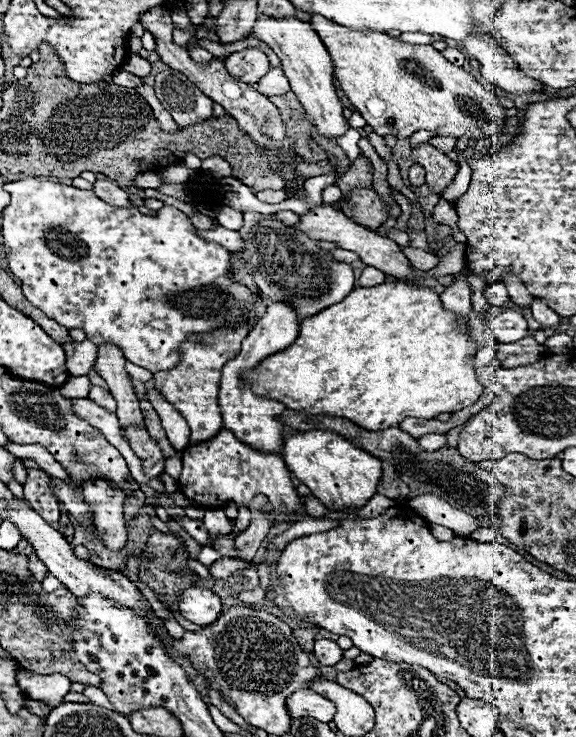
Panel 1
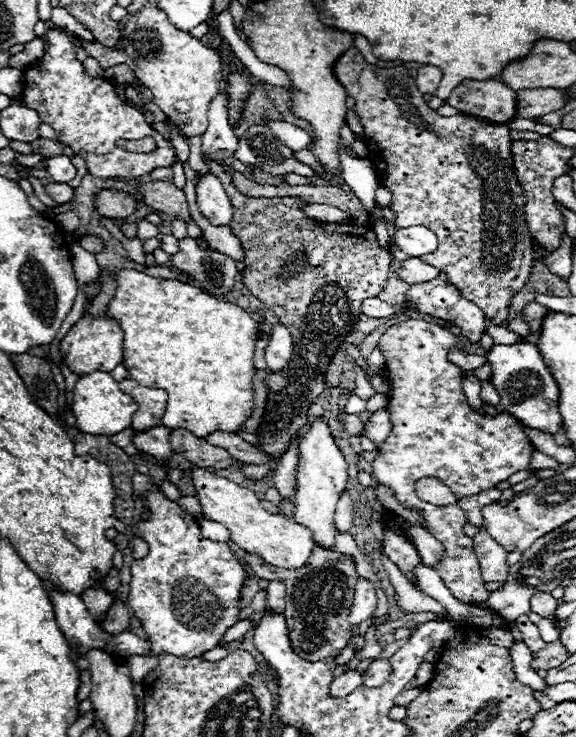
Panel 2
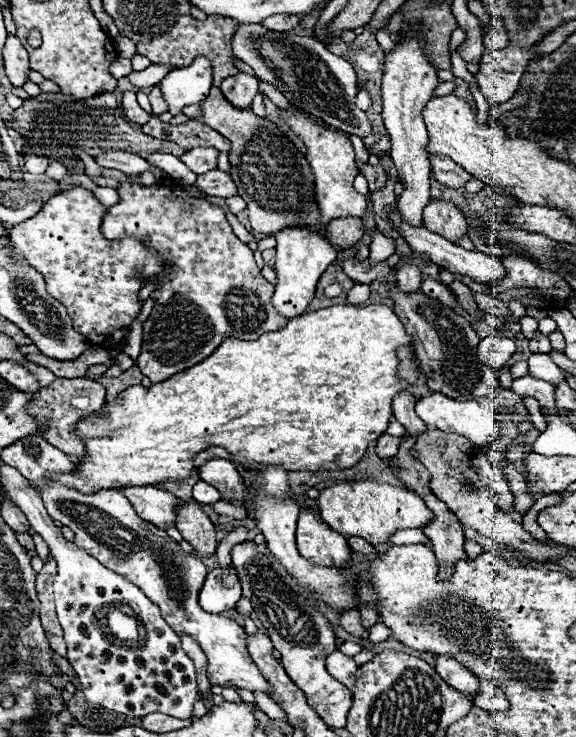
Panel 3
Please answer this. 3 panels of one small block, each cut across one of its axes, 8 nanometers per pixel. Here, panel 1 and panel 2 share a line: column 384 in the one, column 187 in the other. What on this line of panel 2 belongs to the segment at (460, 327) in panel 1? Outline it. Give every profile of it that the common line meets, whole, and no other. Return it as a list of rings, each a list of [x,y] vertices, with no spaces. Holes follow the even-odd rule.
[[[120,268],[116,272],[112,272],[112,278],[116,280],[116,294],[114,298],[110,300],[110,304],[106,306],[106,314],[110,318],[114,318],[120,328],[124,330],[124,360],[122,364],[126,366],[128,370],[128,376],[132,380],[136,380],[138,384],[144,384],[148,388],[162,388],[168,392],[168,408],[164,412],[164,420],[162,424],[176,430],[176,428],[188,428],[190,432],[196,432],[196,436],[204,436],[208,432],[216,432],[216,430],[222,430],[222,432],[236,432],[242,422],[250,416],[252,412],[252,378],[254,378],[254,364],[252,364],[252,356],[254,356],[254,344],[256,344],[256,332],[258,332],[258,322],[242,308],[230,304],[230,302],[224,302],[220,298],[214,298],[214,296],[208,296],[204,294],[200,288],[192,286],[192,284],[186,284],[186,282],[180,282],[180,280],[166,280],[166,278],[152,278],[140,270],[128,270],[128,268]]]

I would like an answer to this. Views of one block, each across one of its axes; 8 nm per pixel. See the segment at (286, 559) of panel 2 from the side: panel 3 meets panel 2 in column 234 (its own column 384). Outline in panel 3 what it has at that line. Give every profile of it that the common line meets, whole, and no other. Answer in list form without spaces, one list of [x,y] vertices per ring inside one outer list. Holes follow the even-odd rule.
[[[358,480],[358,482],[342,482],[332,488],[320,492],[318,510],[322,520],[336,532],[344,536],[358,536],[370,542],[372,546],[390,542],[390,536],[398,530],[418,528],[422,530],[428,520],[434,520],[434,512],[420,500],[418,494],[400,488],[382,484],[376,480]]]

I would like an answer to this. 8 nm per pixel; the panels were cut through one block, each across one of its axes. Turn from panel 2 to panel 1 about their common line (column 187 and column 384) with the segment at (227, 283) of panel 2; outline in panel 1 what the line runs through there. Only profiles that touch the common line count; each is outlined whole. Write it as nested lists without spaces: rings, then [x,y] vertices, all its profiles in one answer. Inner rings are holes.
[[[320,204],[320,206],[312,208],[308,214],[302,214],[302,222],[296,224],[296,228],[302,230],[304,234],[312,236],[314,240],[336,242],[340,248],[356,252],[366,266],[378,268],[378,270],[382,270],[388,276],[394,276],[398,280],[416,280],[414,272],[412,272],[412,266],[402,256],[402,252],[398,250],[398,244],[394,240],[384,238],[384,236],[380,236],[380,234],[376,234],[376,232],[372,232],[372,230],[368,230],[368,228],[352,222],[352,220],[348,220],[340,210],[332,208],[330,204]]]

